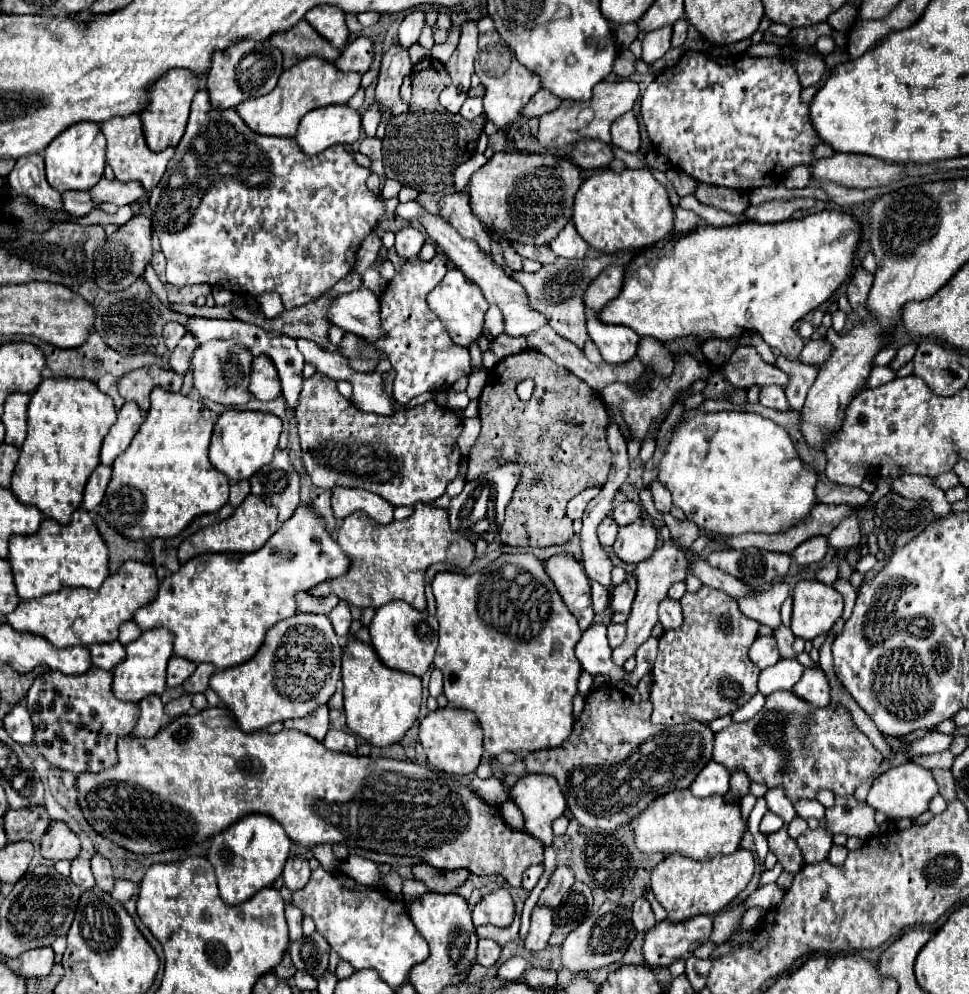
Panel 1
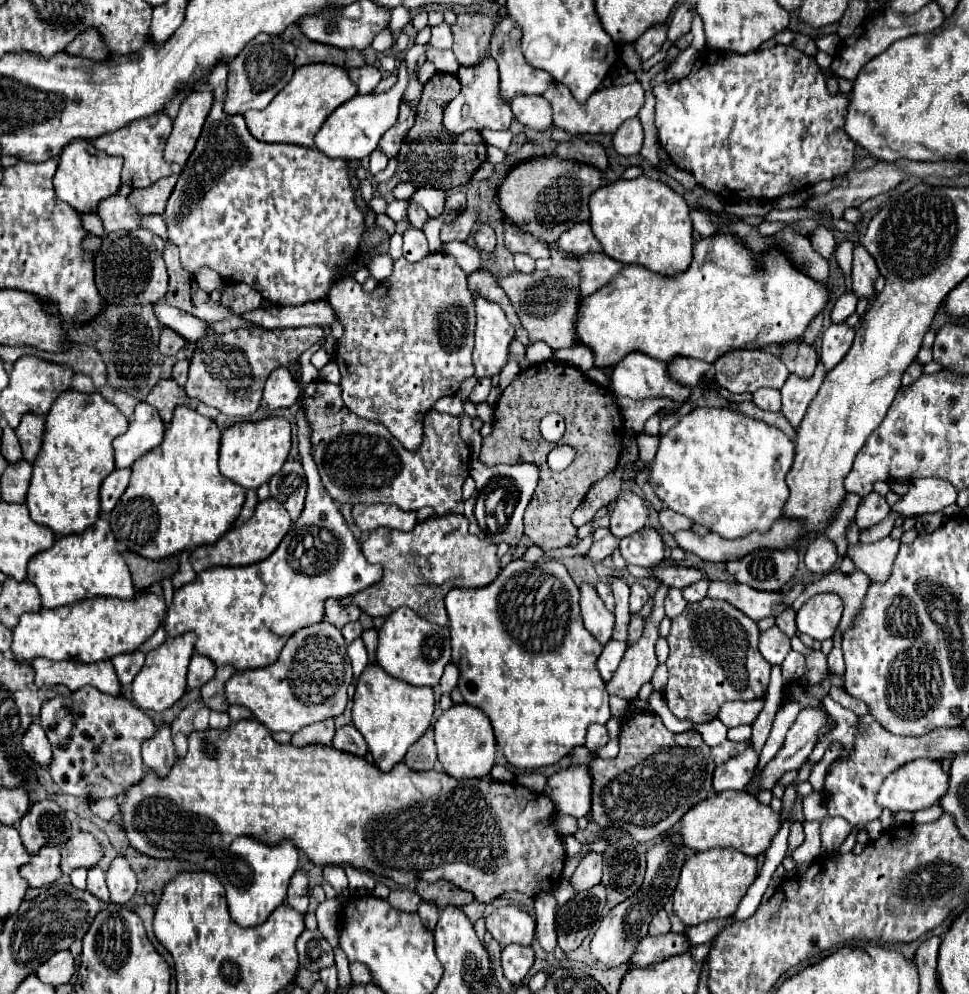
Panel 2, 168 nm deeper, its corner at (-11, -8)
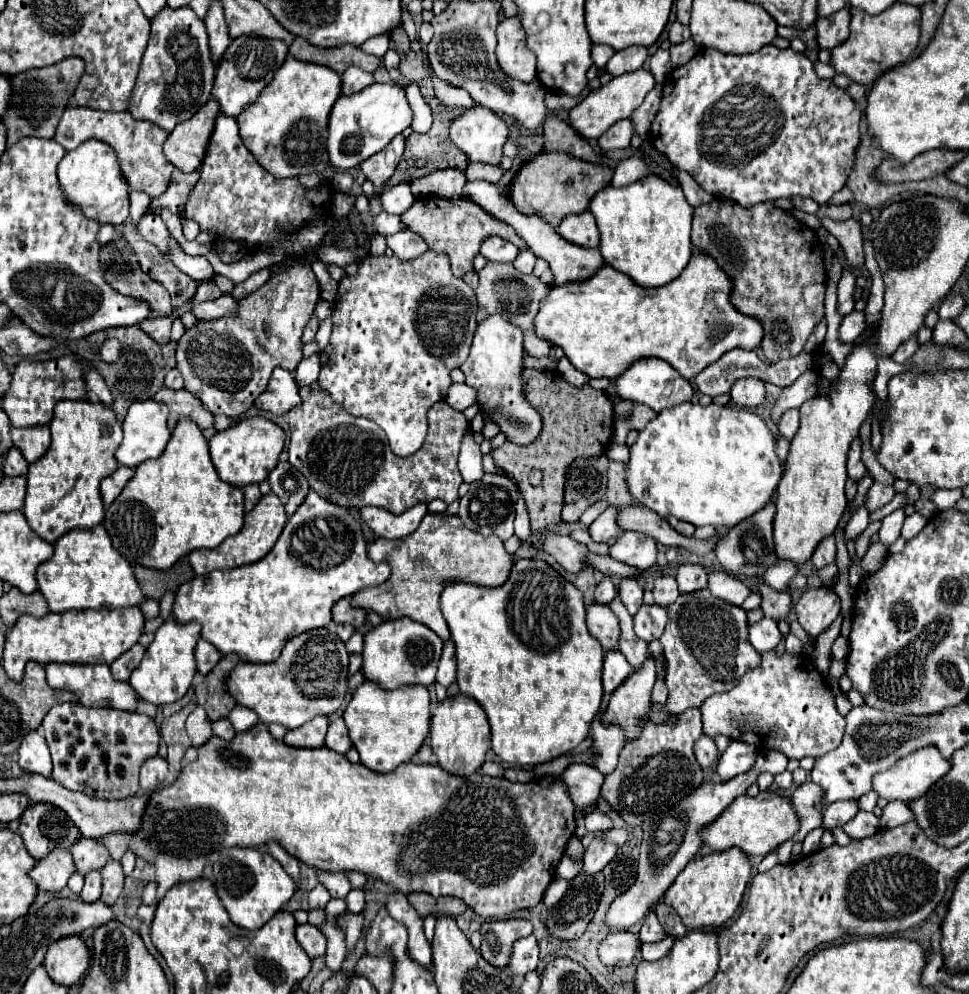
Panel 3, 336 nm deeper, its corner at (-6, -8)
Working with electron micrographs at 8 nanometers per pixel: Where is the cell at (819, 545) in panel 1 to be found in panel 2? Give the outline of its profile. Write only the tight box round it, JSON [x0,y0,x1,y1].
[805,534,837,572]

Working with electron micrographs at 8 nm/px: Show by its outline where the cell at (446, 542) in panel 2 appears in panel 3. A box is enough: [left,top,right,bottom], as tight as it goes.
[352,514,512,642]

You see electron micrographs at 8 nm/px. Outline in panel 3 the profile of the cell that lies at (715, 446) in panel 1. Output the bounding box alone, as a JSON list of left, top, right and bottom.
[624,402,782,528]

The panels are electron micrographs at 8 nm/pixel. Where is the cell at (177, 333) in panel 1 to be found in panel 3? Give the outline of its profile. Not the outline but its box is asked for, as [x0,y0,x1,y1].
[138,318,172,344]

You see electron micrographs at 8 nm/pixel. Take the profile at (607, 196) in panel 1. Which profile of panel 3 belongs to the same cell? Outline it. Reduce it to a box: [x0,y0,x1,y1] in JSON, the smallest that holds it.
[590,176,694,288]

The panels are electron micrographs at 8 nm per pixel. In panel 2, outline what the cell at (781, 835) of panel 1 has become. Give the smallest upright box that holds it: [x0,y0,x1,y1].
[789,822,803,852]

